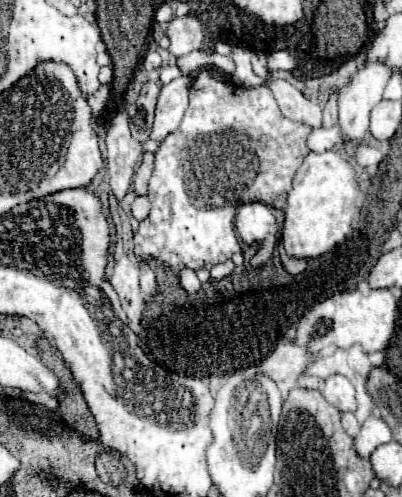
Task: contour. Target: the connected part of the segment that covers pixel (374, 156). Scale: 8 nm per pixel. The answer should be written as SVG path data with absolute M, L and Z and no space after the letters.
M356 145L356 159L358 159L358 165L368 165L368 167L376 167L382 159L384 159L384 153L376 147L370 147L370 145Z

